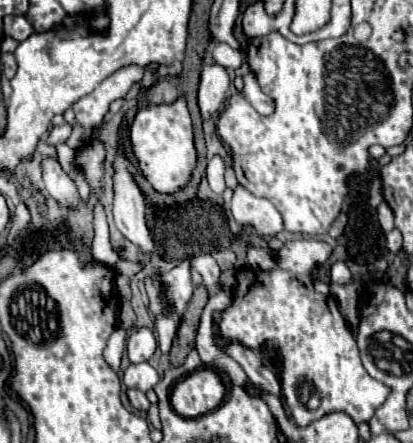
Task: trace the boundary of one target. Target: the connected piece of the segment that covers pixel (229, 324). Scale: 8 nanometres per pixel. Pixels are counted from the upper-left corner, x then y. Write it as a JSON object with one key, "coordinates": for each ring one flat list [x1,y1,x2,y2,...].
{"coordinates":[[292,239,276,253,270,271,236,271,234,299,218,321,218,335,224,343,238,341,248,349,258,351,264,343,274,341,272,347,280,355,284,405,298,427,306,427,332,411,348,413,356,423,368,423,390,393,382,381,376,381,366,373,356,341,346,327,336,301,332,303,322,293,314,291,312,271,318,263,328,261,330,253,332,247,324,241]]}

